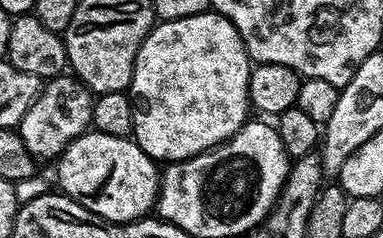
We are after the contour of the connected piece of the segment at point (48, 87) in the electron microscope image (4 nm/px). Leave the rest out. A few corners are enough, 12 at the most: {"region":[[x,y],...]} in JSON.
{"region":[[71,74],[41,86],[18,134],[55,160],[92,127],[94,96]]}

